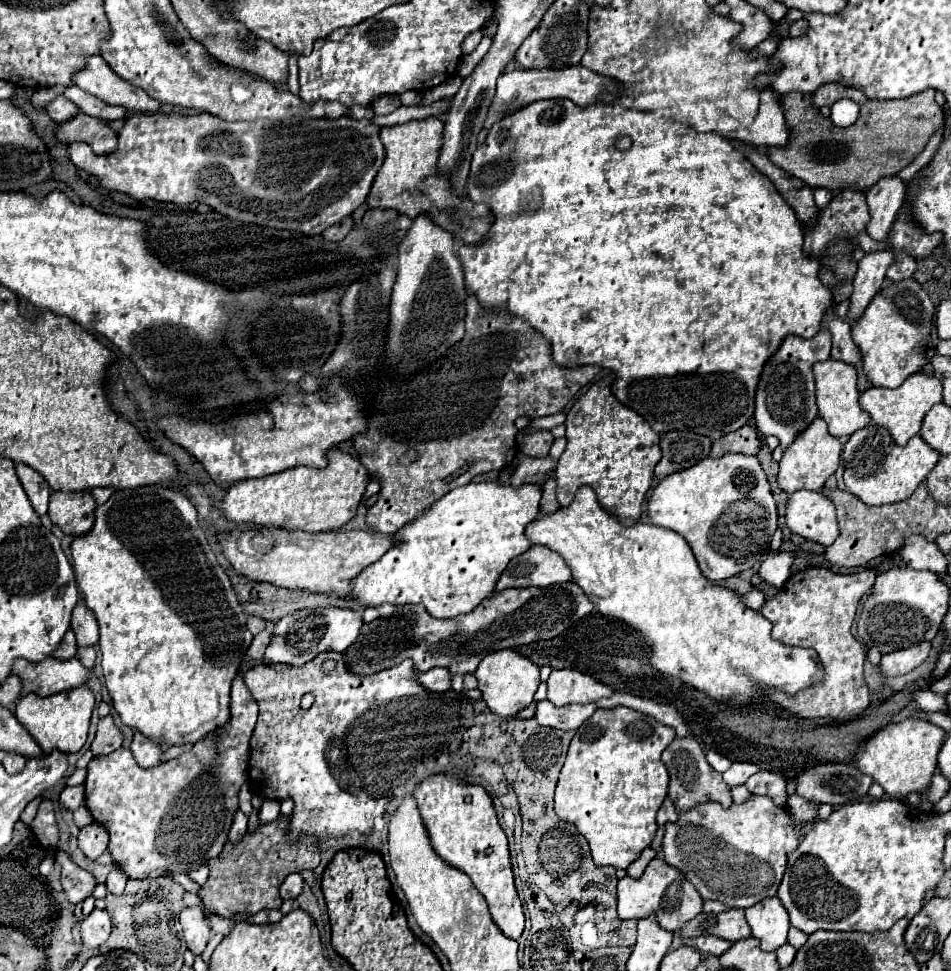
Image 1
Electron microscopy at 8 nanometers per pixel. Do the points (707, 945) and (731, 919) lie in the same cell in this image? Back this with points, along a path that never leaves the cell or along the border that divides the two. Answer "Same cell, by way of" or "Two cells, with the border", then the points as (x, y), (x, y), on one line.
Two cells, with the border (686, 940), (688, 938), (700, 937), (701, 935), (712, 935), (733, 943)

